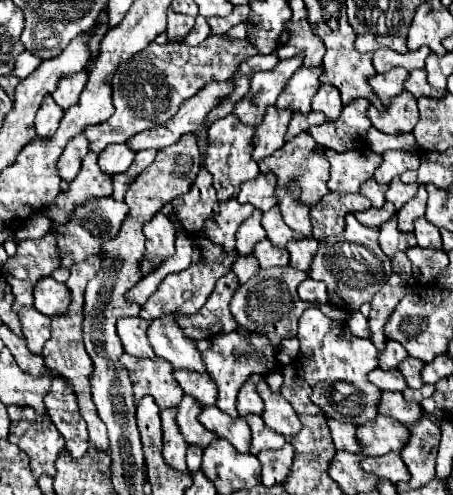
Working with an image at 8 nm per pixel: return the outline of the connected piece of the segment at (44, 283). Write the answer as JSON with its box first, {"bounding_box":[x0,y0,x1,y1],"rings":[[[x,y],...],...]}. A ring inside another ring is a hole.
{"bounding_box":[33,276,70,316],"rings":[[[44,276],[36,282],[33,295],[34,306],[38,312],[46,314],[46,316],[54,316],[54,314],[64,314],[68,304],[70,304],[70,292],[62,282],[56,282],[50,276]]]}

